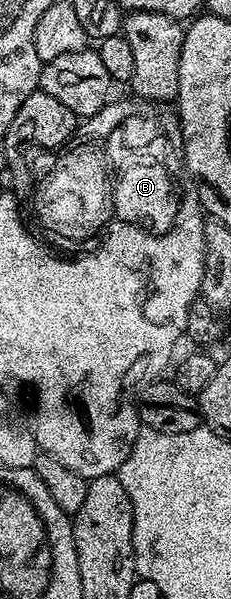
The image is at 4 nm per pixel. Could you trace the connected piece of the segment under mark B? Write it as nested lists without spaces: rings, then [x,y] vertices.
[[[127,117],[105,139],[104,150],[115,172],[113,215],[125,225],[137,226],[152,235],[164,235],[172,230],[180,212],[180,202],[172,194],[172,180],[167,168],[158,159],[140,152],[147,147],[142,138],[146,134],[148,124]]]

